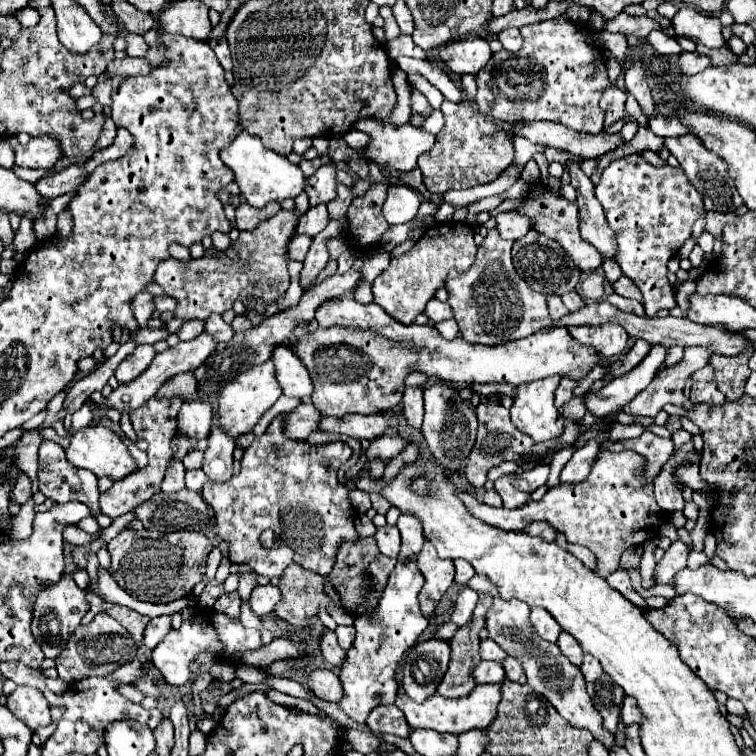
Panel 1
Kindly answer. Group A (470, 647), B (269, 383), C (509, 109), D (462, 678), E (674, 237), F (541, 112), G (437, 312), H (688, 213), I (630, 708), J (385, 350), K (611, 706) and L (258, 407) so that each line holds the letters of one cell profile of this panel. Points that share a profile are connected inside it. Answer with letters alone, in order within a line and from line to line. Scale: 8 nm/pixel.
A D
B L
C F
E H
G
I
J
K

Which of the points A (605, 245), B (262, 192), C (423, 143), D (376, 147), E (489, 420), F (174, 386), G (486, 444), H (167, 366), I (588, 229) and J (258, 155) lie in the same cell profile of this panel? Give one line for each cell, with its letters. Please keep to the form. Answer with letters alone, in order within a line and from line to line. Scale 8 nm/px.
A I
B J
C D
E G
F
H

